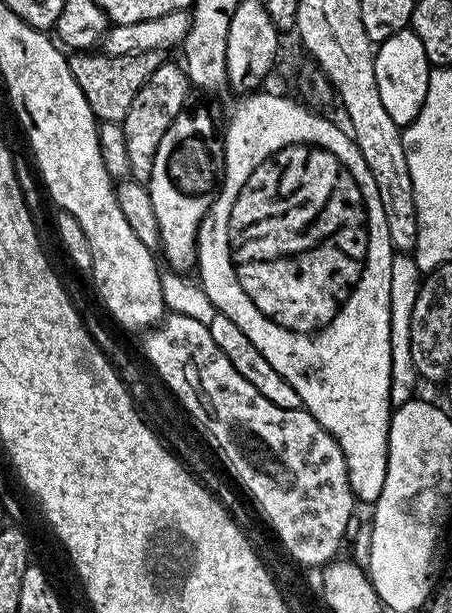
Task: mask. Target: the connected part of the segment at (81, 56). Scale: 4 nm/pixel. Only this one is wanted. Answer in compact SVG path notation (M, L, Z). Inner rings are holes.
M79 50L70 57L71 73L77 78L77 86L81 86L81 94L85 94L85 102L93 110L96 120L118 124L129 114L129 106L133 106L133 98L137 98L137 90L149 82L149 74L165 63L162 51L138 52L128 56L105 56L91 50Z

